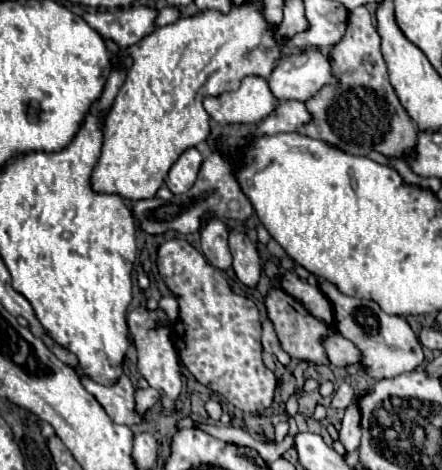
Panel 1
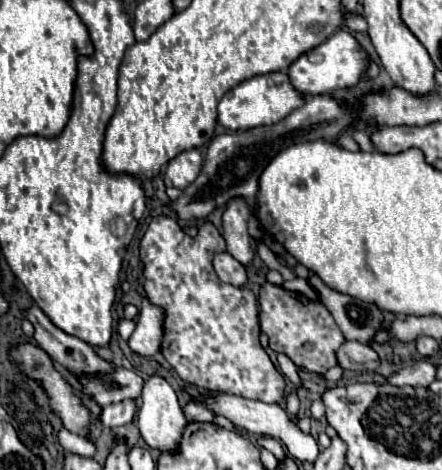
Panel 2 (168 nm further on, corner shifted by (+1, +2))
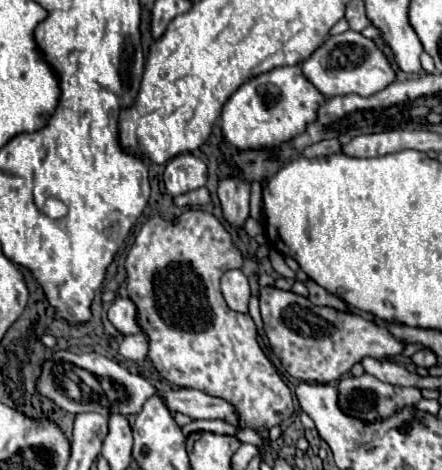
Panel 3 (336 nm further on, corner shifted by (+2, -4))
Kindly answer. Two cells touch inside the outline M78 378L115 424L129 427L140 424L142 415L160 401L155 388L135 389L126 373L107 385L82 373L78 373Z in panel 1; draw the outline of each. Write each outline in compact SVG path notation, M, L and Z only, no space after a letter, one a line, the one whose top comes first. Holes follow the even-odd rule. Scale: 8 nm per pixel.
M78 373L78 378L87 392L95 396L103 411L115 424L134 427L142 422L142 415L135 412L135 387L126 373L122 373L112 384L103 384L91 377Z
M155 388L136 389L134 394L135 412L144 414L151 406L160 401L159 392Z

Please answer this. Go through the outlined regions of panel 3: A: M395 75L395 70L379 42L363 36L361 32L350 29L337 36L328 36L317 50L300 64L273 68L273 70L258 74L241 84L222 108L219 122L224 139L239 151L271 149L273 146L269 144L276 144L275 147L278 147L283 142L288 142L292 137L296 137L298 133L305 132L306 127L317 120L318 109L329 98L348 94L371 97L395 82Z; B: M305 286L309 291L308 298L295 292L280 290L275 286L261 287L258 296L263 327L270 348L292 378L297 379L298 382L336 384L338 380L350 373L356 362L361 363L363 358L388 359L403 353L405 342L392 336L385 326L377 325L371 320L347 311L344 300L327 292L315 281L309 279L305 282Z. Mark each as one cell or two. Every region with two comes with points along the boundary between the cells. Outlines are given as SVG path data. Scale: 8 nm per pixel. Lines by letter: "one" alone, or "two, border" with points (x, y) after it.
A: two, border (300, 64), (302, 74), (328, 98)
B: two, border (307, 299), (316, 305), (326, 305), (338, 310), (346, 310)

